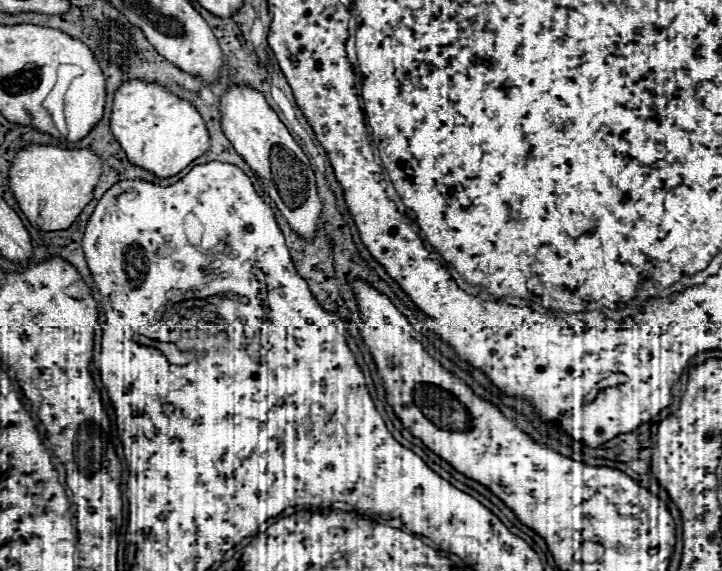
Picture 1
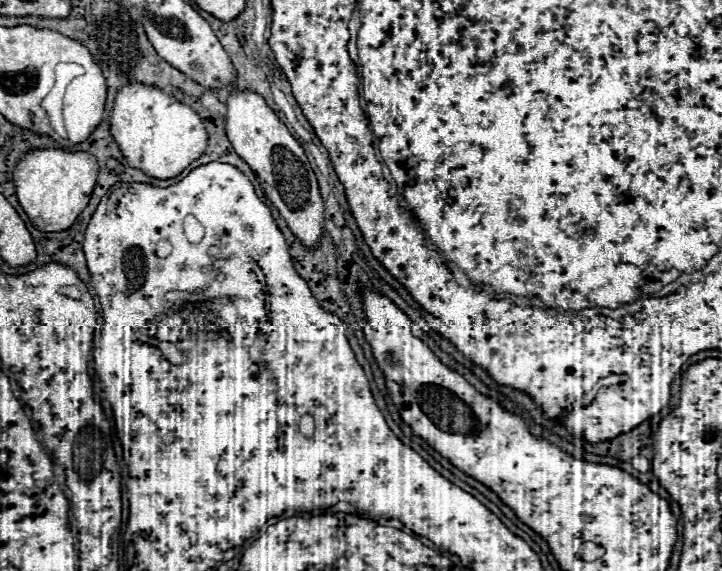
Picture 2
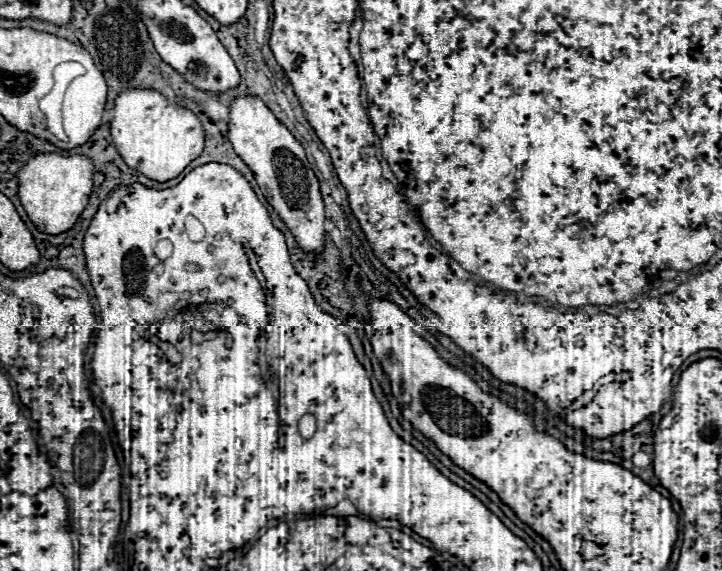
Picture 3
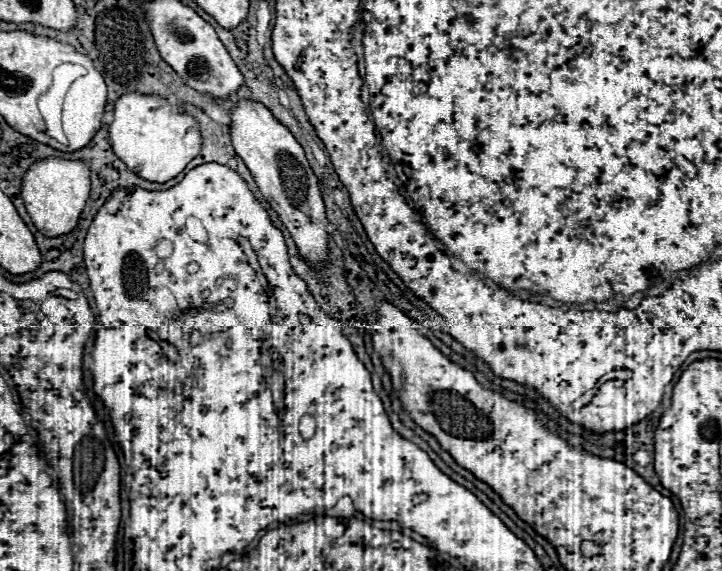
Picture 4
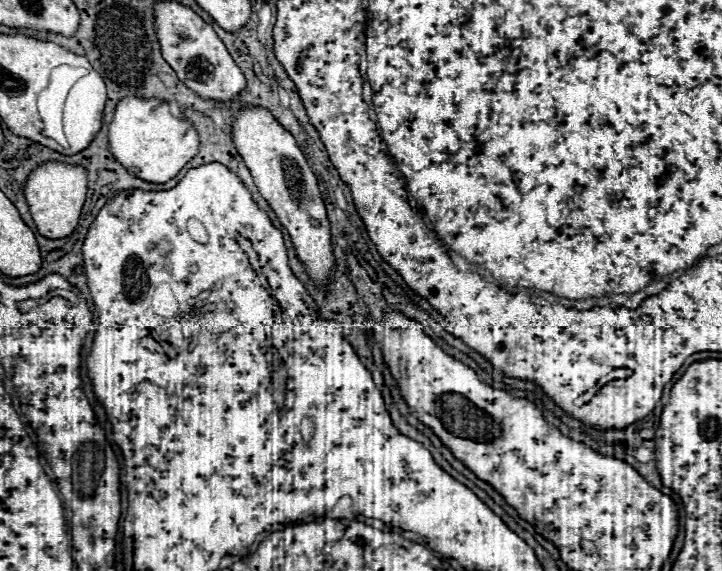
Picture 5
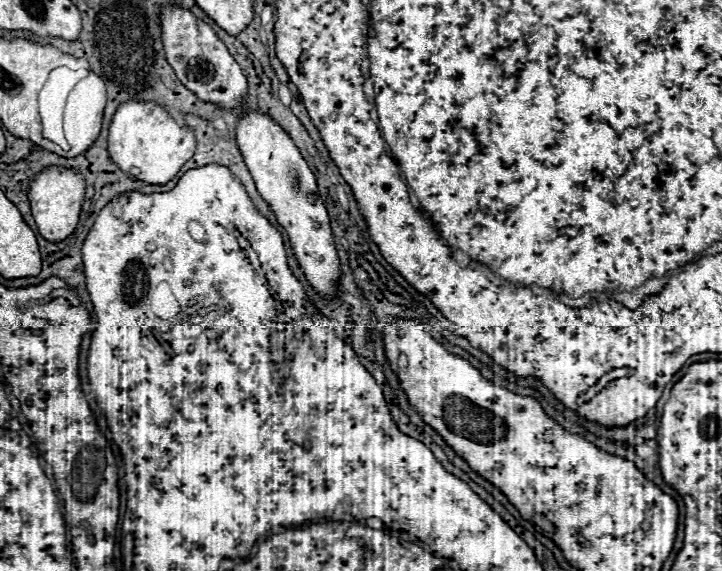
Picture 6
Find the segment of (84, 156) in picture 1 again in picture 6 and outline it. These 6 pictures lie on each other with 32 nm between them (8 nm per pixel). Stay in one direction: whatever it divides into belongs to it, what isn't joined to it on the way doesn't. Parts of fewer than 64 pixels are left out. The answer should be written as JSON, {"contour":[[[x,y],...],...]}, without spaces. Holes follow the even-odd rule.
{"contour":[[[56,166],[46,168],[32,180],[28,198],[30,198],[30,206],[32,206],[32,216],[38,224],[40,234],[50,242],[62,242],[64,238],[68,238],[74,232],[74,228],[78,224],[80,208],[84,202],[84,178],[66,168],[56,168]]]}

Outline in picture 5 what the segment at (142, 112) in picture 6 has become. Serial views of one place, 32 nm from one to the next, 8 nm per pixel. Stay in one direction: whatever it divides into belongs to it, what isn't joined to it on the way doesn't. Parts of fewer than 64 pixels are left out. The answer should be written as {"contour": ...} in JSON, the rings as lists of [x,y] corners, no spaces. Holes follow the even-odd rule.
{"contour":[[[130,96],[120,100],[116,106],[108,144],[112,156],[116,156],[116,160],[120,160],[120,164],[124,164],[124,168],[136,178],[152,184],[164,184],[174,178],[184,164],[192,160],[192,156],[196,156],[198,134],[186,118],[172,116],[168,104],[154,98],[146,100]]]}

